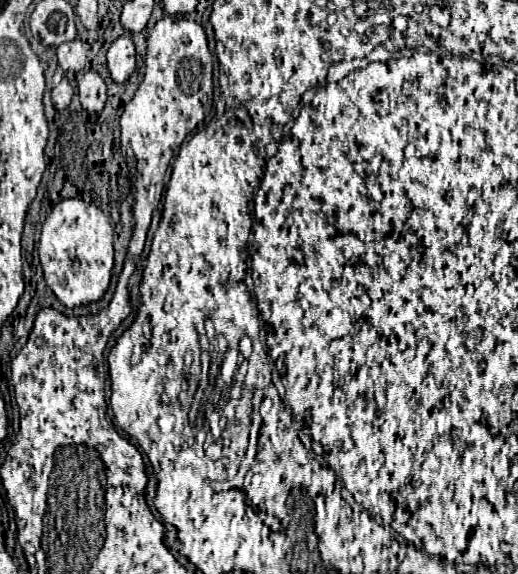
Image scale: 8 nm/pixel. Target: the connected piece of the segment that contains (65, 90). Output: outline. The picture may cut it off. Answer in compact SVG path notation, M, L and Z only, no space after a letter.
M63 77L61 83L59 83L57 87L53 87L53 91L51 91L51 101L53 101L53 105L55 105L57 111L63 111L63 109L69 107L71 97L73 97L73 87L71 87L69 81Z

